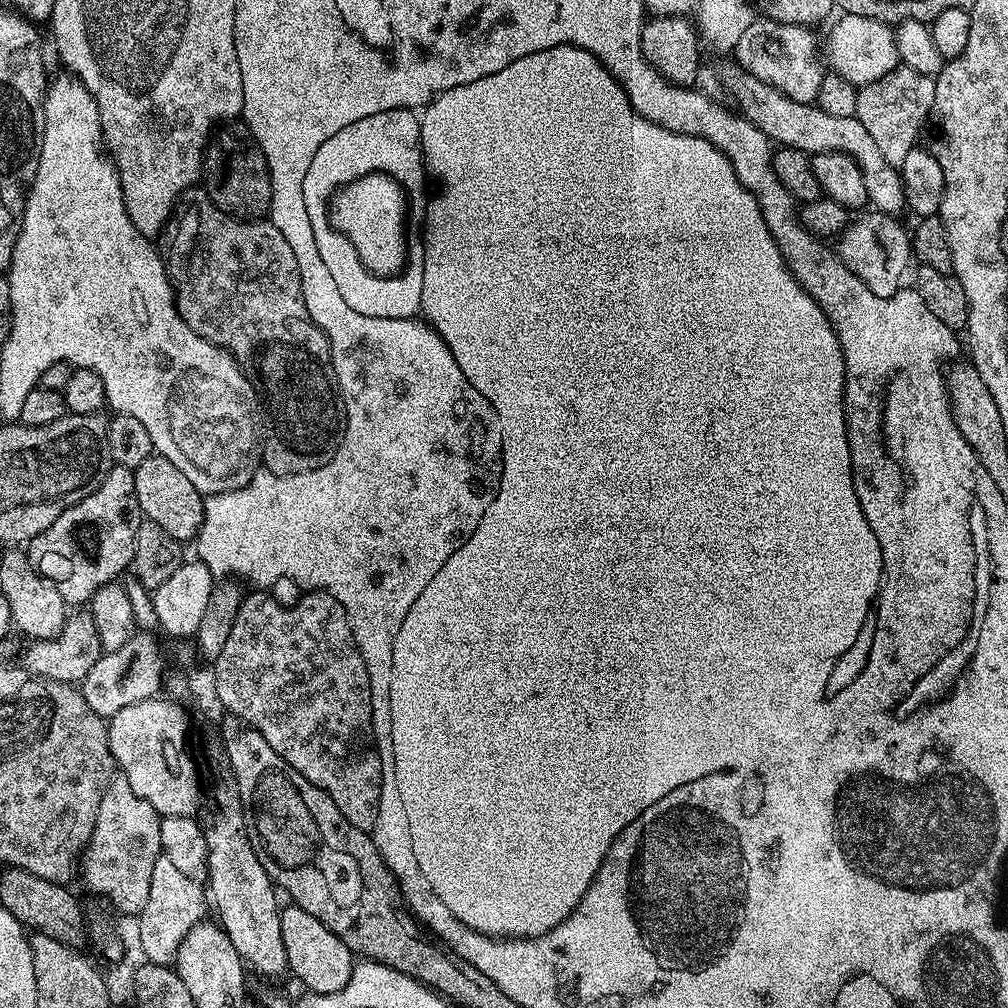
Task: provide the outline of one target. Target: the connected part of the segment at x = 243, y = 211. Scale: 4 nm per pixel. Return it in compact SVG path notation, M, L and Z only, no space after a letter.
M232 122L221 127L208 142L204 150L202 165L202 187L209 198L226 214L237 216L240 220L261 219L272 206L272 173L268 171L268 163L262 150L256 145L251 130L243 122Z

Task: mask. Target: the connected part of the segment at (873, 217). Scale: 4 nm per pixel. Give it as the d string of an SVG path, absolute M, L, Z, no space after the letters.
M868 210L851 221L847 228L838 236L840 248L838 247L838 255L843 261L845 268L850 269L852 273L861 280L874 294L878 294L878 298L890 298L901 291L904 280L904 271L908 268L908 263L913 263L912 255L912 237L909 229L904 229L904 224L895 215L879 210Z

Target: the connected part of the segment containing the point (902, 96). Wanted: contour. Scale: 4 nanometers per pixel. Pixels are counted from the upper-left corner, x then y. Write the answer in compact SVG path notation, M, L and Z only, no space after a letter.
M898 66L890 74L878 78L878 82L863 85L858 91L856 119L866 126L866 134L870 134L875 152L882 154L884 163L900 169L906 154L917 147L920 131L925 131L934 106L935 79L926 74L918 74L918 70L910 70Z

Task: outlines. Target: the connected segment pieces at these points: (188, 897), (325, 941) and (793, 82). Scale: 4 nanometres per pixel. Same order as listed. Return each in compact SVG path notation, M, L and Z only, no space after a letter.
M161 854L154 862L150 873L150 895L138 917L143 959L150 963L171 965L175 961L178 946L205 919L204 904L206 908L206 892L201 881L186 878L186 874L170 863L170 858Z
M284 906L280 909L280 925L282 926L282 946L286 946L288 972L296 975L309 992L318 994L334 994L350 982L354 953L318 918L306 914L306 910L295 906Z
M767 18L752 20L750 27L742 33L742 38L738 38L738 46L734 49L735 63L754 74L754 78L784 92L786 98L799 104L811 104L815 101L818 86L822 86L822 78L826 74L825 65L822 63L822 44L819 39L816 41L816 36L812 32L815 31L811 27L802 24L787 24Z

